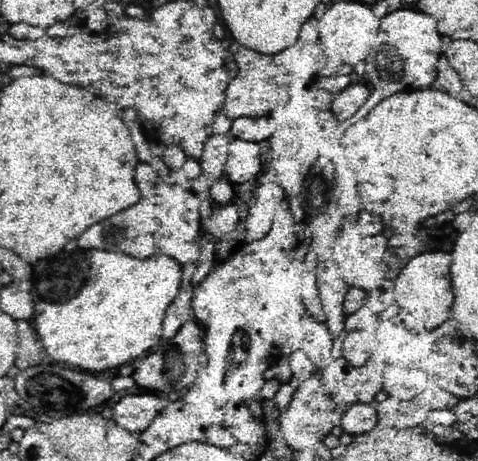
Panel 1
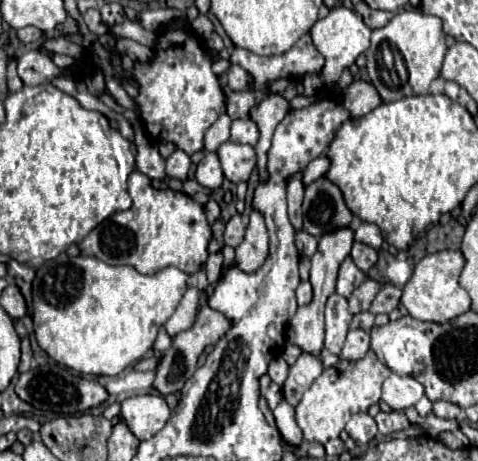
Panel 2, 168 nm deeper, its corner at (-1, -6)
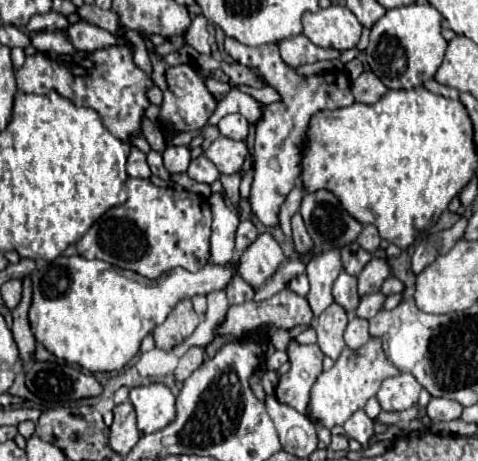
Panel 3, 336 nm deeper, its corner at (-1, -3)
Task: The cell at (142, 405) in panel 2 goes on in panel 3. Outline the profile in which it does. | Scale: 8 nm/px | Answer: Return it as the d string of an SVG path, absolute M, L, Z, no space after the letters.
M161 383L131 389L129 401L137 411L137 427L145 435L163 429L175 419L175 397Z

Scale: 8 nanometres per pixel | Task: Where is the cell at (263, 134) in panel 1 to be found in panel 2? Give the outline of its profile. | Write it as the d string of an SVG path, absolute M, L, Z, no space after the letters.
M237 118L231 124L231 140L237 144L249 144L255 146L259 138L259 130L257 124L253 124L251 118Z

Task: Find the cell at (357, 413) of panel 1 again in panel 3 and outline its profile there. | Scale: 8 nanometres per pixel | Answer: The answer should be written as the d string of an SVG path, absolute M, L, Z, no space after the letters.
M363 409L357 411L357 413L353 413L353 417L349 417L349 421L345 421L343 427L345 427L345 435L353 437L361 445L367 445L369 439L375 435L375 431L373 431L373 419L369 419Z

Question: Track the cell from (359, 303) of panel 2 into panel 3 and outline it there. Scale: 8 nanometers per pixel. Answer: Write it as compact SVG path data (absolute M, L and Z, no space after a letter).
M373 257L365 269L359 273L359 297L363 295L369 295L369 293L377 293L383 285L383 281L391 275L387 263L383 259L377 259Z

